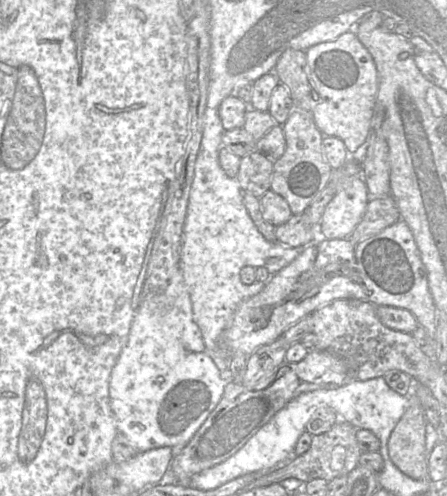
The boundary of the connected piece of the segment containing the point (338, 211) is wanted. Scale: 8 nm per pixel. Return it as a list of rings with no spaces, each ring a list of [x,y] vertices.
[[[362,176],[340,183],[340,190],[327,204],[319,229],[325,239],[346,239],[360,222],[371,196]]]

